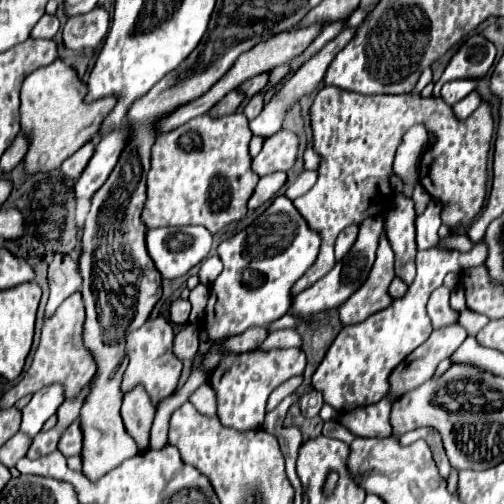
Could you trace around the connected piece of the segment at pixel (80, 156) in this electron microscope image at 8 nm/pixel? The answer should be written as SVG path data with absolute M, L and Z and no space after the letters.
M86 142L80 150L76 150L70 158L66 158L60 166L60 170L68 176L68 178L78 178L84 170L84 166L88 164L88 160L92 158L92 152L94 152L94 142Z

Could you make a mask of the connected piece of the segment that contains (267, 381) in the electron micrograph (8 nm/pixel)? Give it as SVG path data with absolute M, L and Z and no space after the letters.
M286 348L286 350L254 350L244 354L228 354L220 360L220 364L210 374L210 386L216 390L218 396L218 418L224 426L236 430L250 430L260 428L264 422L264 408L270 392L286 382L292 376L302 374L306 368L306 354L300 348Z

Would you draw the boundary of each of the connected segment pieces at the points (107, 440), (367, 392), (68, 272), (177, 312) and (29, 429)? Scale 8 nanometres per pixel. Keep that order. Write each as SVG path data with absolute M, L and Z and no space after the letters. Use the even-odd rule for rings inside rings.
M220 30L220 42L204 42L170 74L156 82L148 94L138 98L128 110L130 138L118 158L116 168L104 182L104 186L94 194L92 208L88 212L82 236L82 298L86 306L84 322L84 346L92 354L98 370L90 382L90 392L80 408L80 426L84 436L82 462L84 476L92 482L100 480L112 468L120 466L126 458L138 454L138 444L126 434L120 418L122 402L122 374L128 366L126 356L126 336L138 330L154 304L160 300L162 276L156 270L152 258L146 252L146 226L140 220L140 212L146 198L146 176L150 170L152 146L158 138L158 122L172 114L176 108L200 98L214 86L228 68L236 62L242 52L248 52L258 42L240 42L236 30Z
M478 242L474 246L474 250L470 250L470 252L458 252L458 250L442 248L442 246L432 246L428 250L420 250L416 256L418 274L416 274L414 282L410 284L408 292L402 298L398 298L392 306L368 316L364 322L354 324L354 326L344 326L340 330L340 334L336 336L336 340L332 342L332 346L328 348L324 360L320 362L320 366L316 368L316 372L312 376L312 386L324 394L324 402L330 404L332 408L336 408L338 412L348 412L360 404L374 404L374 402L382 400L388 394L390 372L404 360L404 356L408 356L408 352L412 352L416 346L420 346L433 331L431 320L426 314L426 302L428 302L430 292L436 290L438 286L442 286L446 272L464 272L466 268L484 264L484 258L486 258L486 246L482 242ZM356 398L366 398L366 402L358 404Z
M70 254L54 256L54 260L48 266L48 286L50 286L50 298L44 310L44 318L50 318L70 294L80 290L78 264Z
M184 298L172 300L172 304L170 304L170 320L174 324L186 324L188 316L190 316L190 302L184 300Z
M48 386L48 388L42 388L40 392L36 392L32 396L32 400L24 406L22 410L22 422L20 422L20 432L24 432L26 436L34 438L40 430L42 430L42 424L52 416L56 414L56 408L64 402L64 396L62 396L62 386Z

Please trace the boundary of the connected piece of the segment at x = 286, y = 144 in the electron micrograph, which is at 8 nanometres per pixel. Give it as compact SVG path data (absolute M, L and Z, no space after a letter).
M278 130L266 142L260 154L252 160L252 168L258 176L266 176L276 170L288 172L294 166L298 152L298 136L290 130Z

